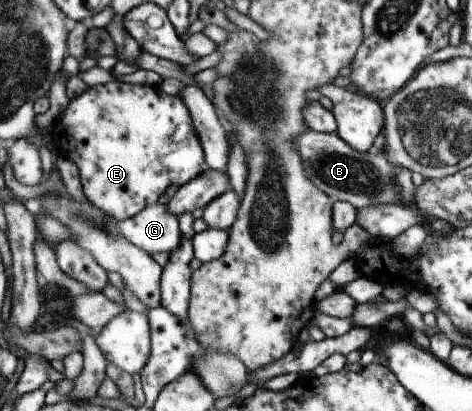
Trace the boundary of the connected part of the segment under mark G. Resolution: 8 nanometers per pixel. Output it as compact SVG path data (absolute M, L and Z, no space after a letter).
M154 204L127 220L110 219L118 231L136 247L155 253L173 254L182 247L184 236L179 229L179 219L167 210L166 205Z

